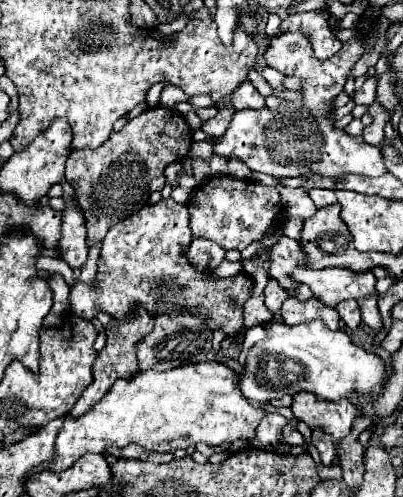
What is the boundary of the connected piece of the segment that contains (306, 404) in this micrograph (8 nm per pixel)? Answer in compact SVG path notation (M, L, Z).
M308 391L294 395L292 413L310 429L324 429L330 433L334 445L338 445L350 433L352 423L362 417L360 409L348 399L342 399L340 403L328 403L314 399L314 395Z

